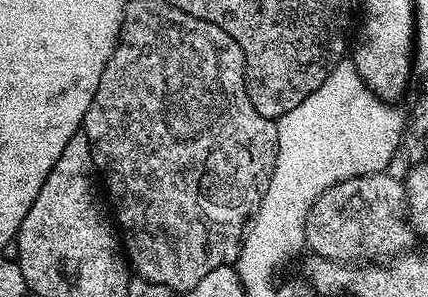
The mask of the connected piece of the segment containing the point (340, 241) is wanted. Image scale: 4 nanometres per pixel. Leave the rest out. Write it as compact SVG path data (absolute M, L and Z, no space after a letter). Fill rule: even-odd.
M377 171L374 175L361 175L332 185L312 205L306 218L306 247L317 258L331 259L347 265L382 265L409 252L412 228L406 210L406 185L396 177Z

